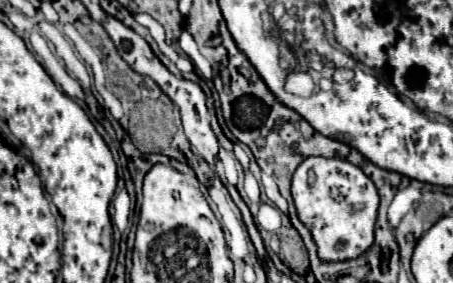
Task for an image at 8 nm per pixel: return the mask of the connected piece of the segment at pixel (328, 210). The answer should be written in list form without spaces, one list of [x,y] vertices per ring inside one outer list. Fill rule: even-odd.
[[[311,156],[297,166],[291,192],[299,220],[311,230],[321,260],[343,262],[359,258],[373,246],[379,194],[375,184],[355,164],[341,158]]]

